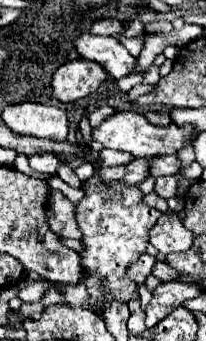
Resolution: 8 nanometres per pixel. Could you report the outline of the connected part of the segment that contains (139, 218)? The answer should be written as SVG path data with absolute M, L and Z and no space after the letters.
M95 172L87 182L83 182L83 200L77 204L77 224L83 232L83 244L85 250L83 266L87 270L87 278L79 284L51 284L45 292L45 296L37 304L21 304L19 312L25 318L37 318L43 308L49 304L69 304L69 306L87 306L91 310L99 310L105 300L123 300L129 302L131 298L137 298L137 284L127 280L125 268L139 258L139 254L145 252L149 246L149 230L155 226L157 218L161 216L159 210L147 206L143 202L143 192L131 192L131 184L119 180L105 184L99 180L99 174Z

